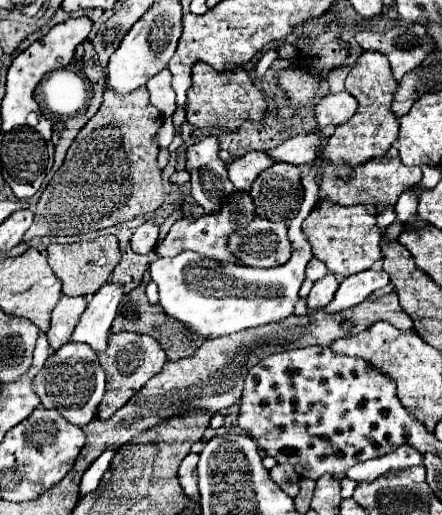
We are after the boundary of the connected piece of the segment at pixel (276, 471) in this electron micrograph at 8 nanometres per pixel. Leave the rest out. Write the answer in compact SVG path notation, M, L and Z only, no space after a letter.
M289 463L285 465L275 465L271 469L271 479L289 495L295 497L299 493L299 475L295 473L293 467L289 467Z

